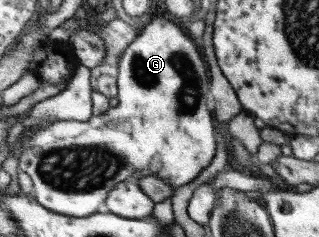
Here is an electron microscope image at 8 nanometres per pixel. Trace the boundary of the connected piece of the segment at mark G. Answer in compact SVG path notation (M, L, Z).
M155 17L154 19L152 19L151 22L144 27L142 33L138 35L138 39L136 39L134 43L130 45L130 48L127 48L126 55L122 56L120 62L118 87L119 87L119 96L118 96L119 103L117 104L116 107L109 108L108 111L106 111L102 115L96 115L87 122L81 122L79 120L71 120L71 119L55 121L54 123L49 123L45 127L41 127L40 129L35 129L28 137L22 138L22 155L20 156L18 170L23 170L24 172L29 173L32 176L32 180L34 182L34 192L35 192L34 198L37 199L41 204L43 204L45 208L58 212L59 214L62 215L76 215L81 217L94 215L96 212L105 209L106 200L107 197L110 195L111 191L114 191L115 188L117 188L119 184L125 182L125 180L130 180L130 181L133 180L134 178L133 173L136 170L142 172L142 178L151 175L158 176L159 178L163 178L163 180L166 180L167 184L169 184L169 186L173 186L173 190L175 190L176 188L185 186L185 184L188 185L193 179L197 178L197 176L199 176L199 174L203 172L203 168L207 168L207 166L211 164L211 160L215 158L215 152L217 152L217 140L215 140L215 116L212 105L215 98L212 95L212 79L211 79L210 65L206 62L206 53L204 53L204 49L202 49L200 42L191 38L191 35L187 31L183 30L181 26L177 26L175 22L172 22L167 18Z

